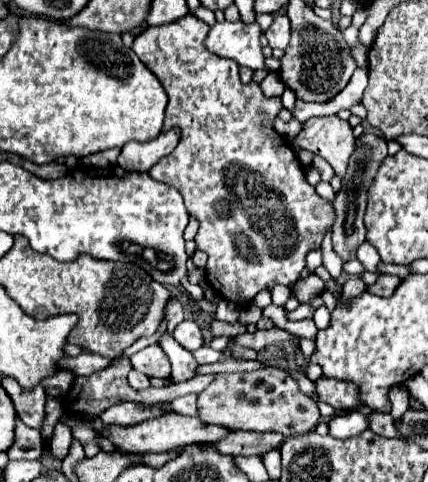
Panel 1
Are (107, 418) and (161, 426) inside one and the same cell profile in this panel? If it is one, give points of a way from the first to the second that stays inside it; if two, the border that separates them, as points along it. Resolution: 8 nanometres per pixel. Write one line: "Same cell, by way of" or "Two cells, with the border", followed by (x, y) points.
Two cells, with the border (105, 426), (137, 425), (138, 423), (142, 423), (142, 421), (163, 416), (164, 411)

